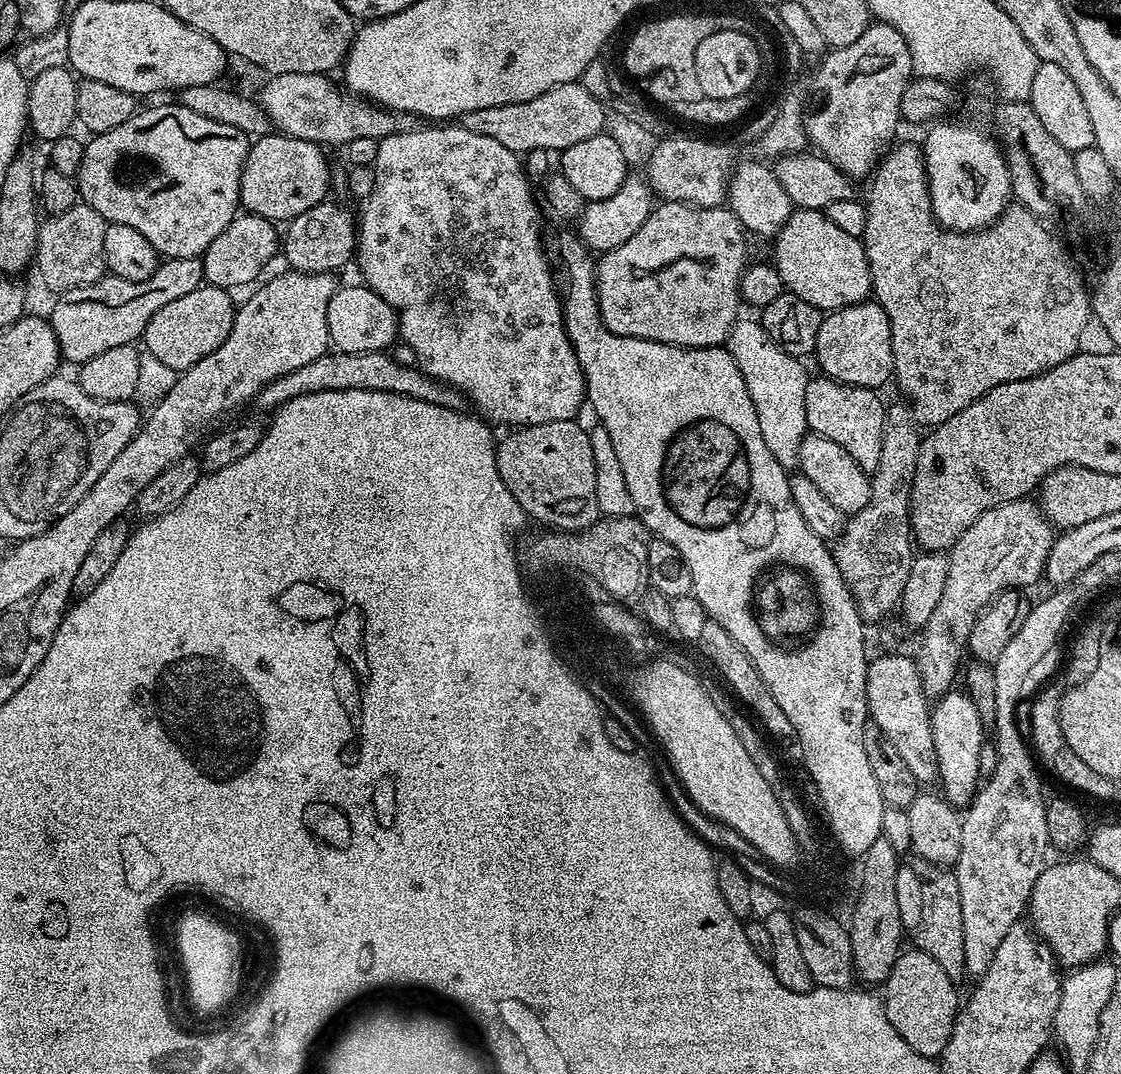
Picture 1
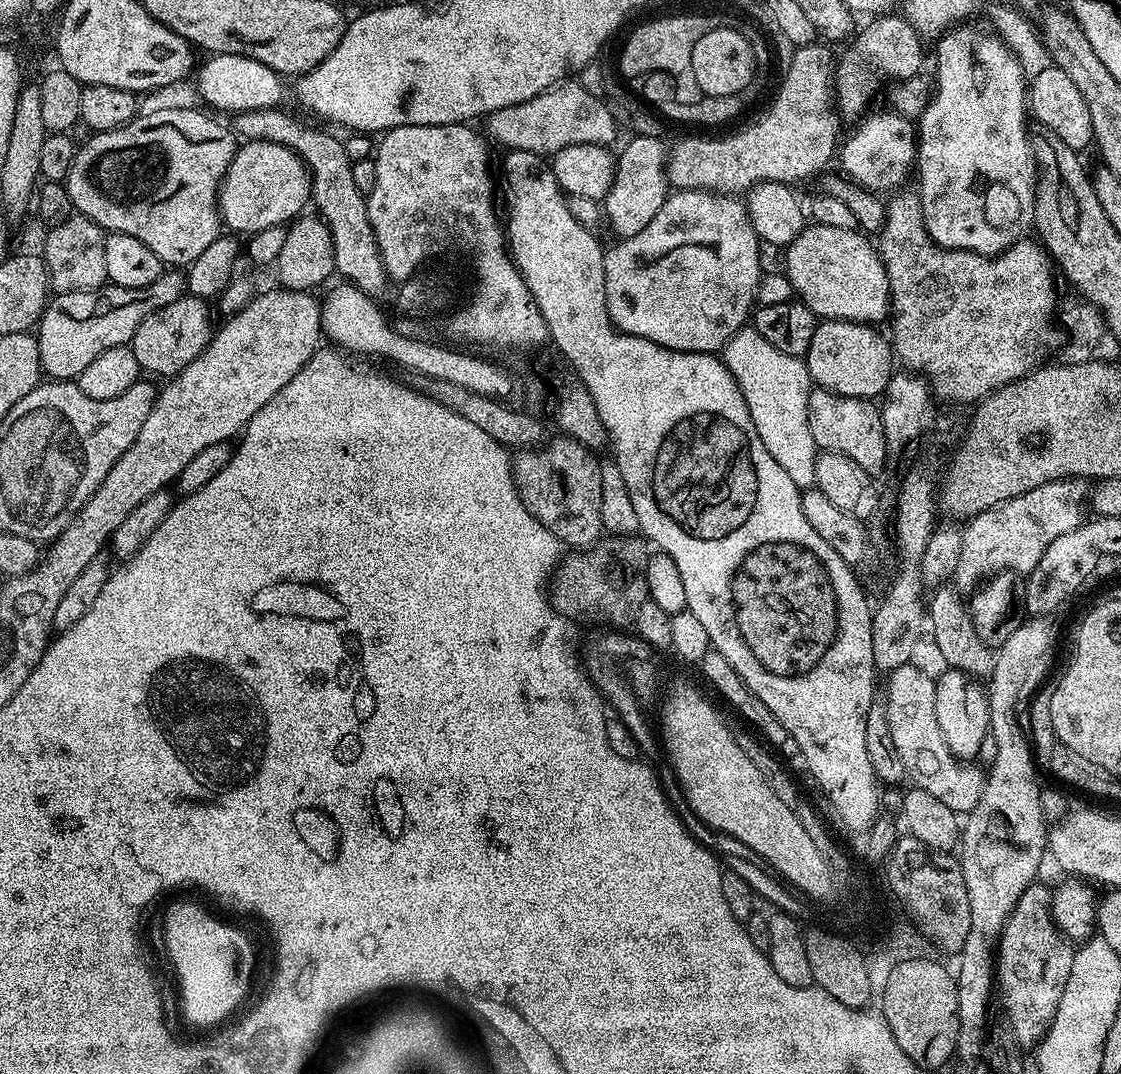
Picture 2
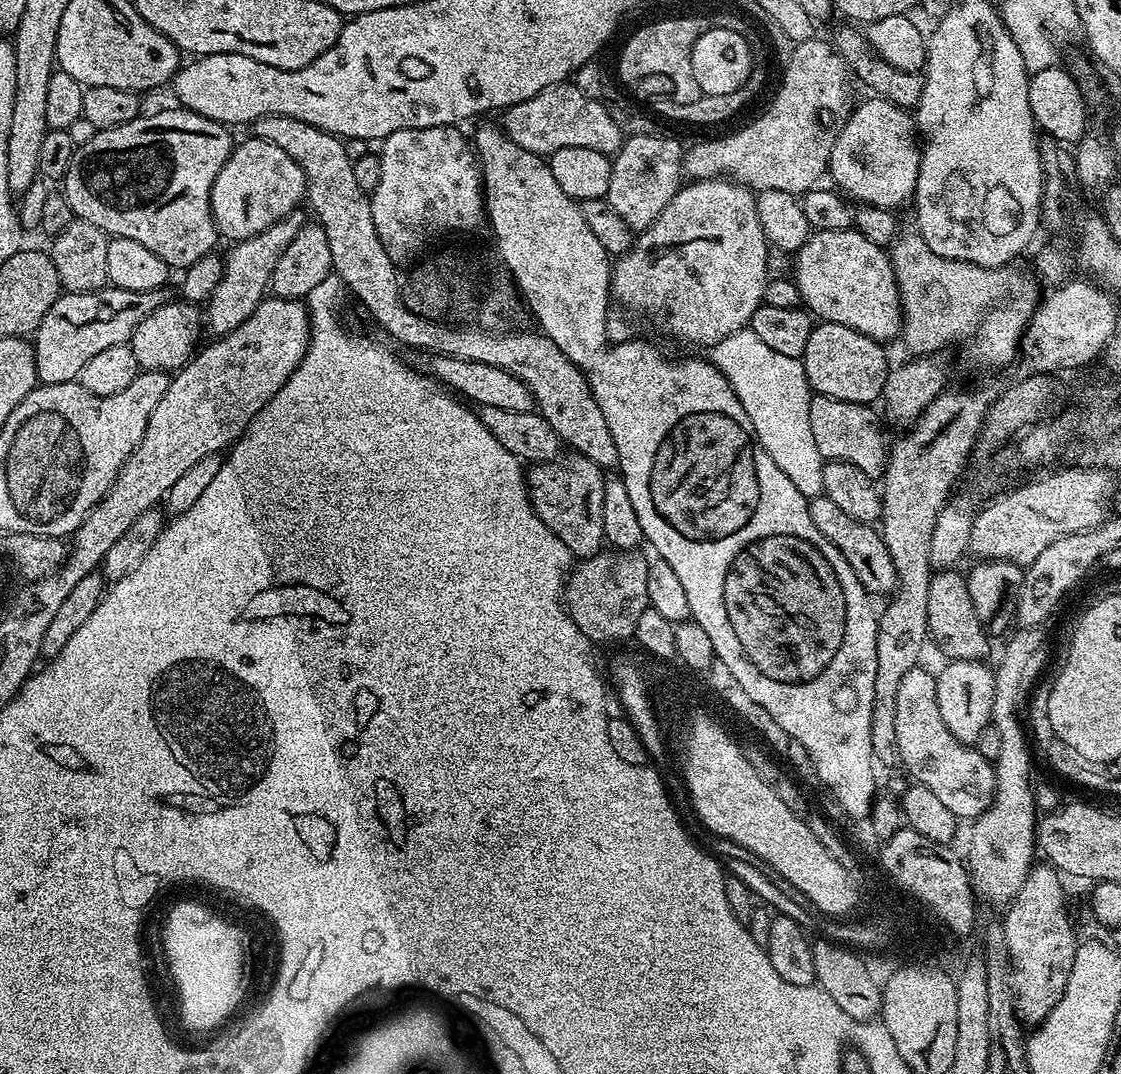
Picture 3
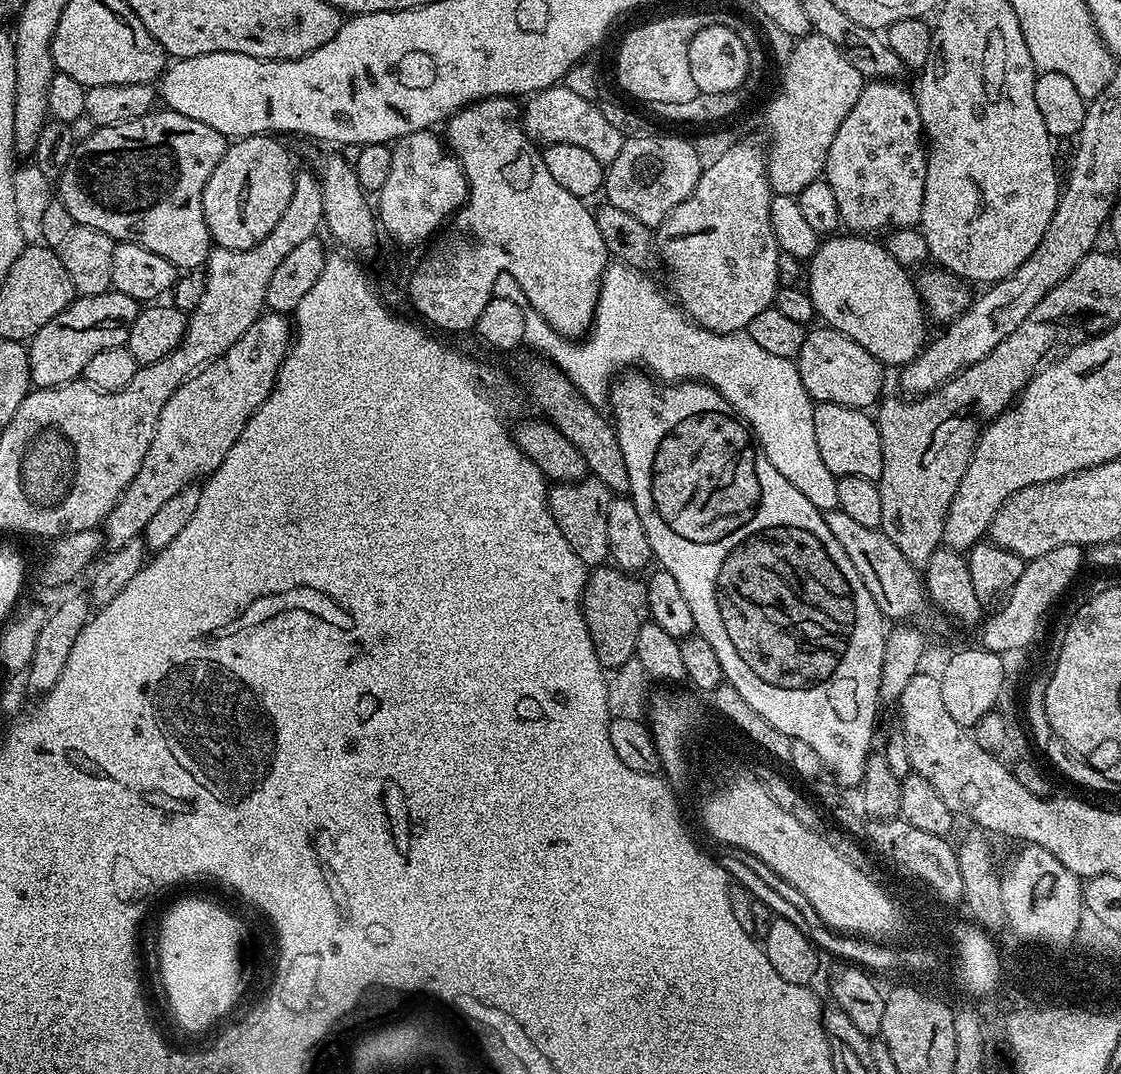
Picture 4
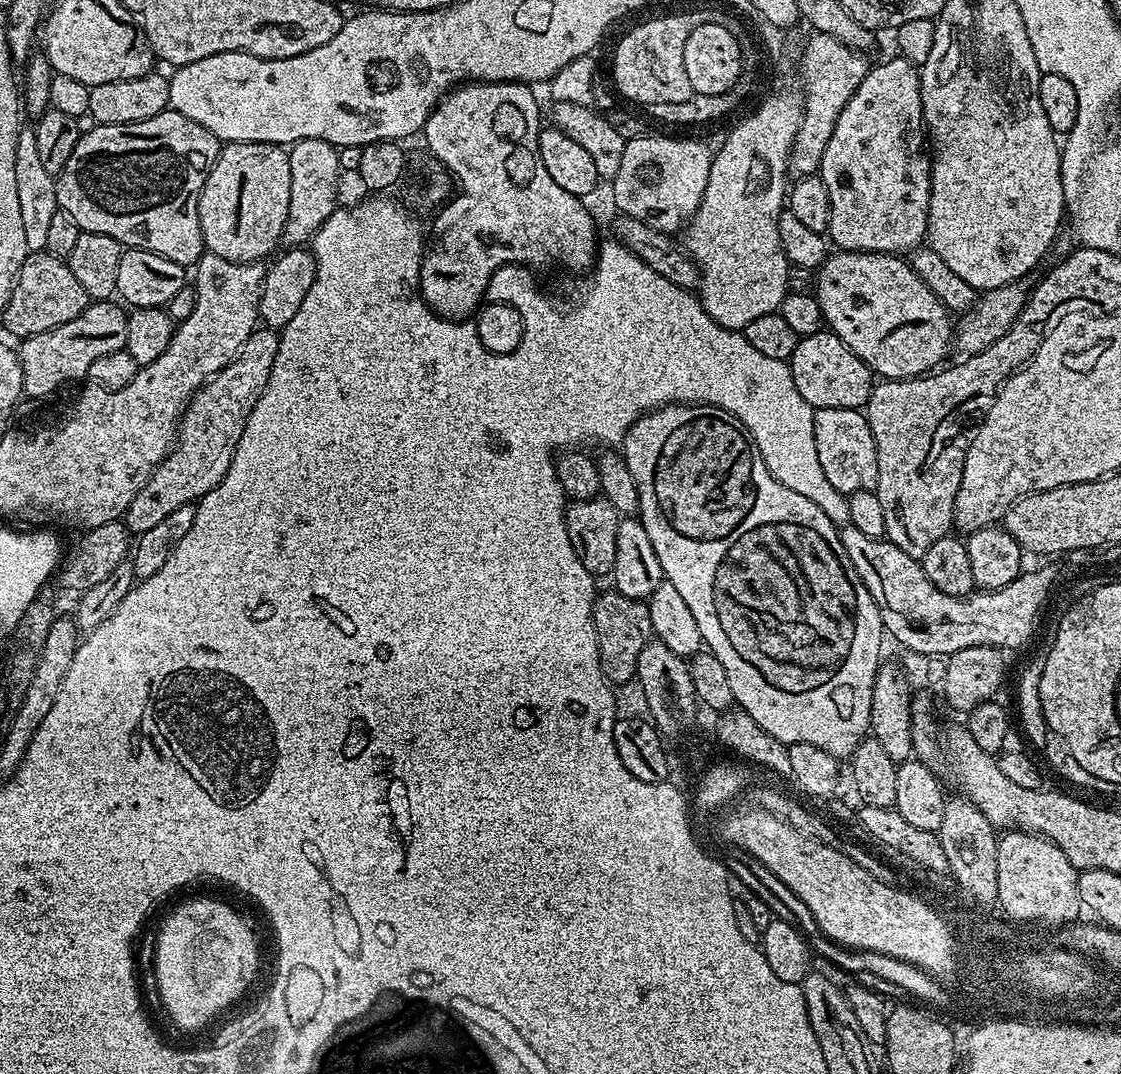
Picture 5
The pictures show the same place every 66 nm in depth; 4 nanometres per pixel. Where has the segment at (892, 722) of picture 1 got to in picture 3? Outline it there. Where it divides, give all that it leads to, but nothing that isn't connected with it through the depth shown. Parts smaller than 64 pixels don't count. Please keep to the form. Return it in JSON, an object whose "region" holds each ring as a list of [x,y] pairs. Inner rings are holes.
{"region":[[[924,666],[911,668],[898,685],[898,696],[894,698],[894,731],[898,733],[898,754],[902,768],[912,775],[911,779],[915,783],[931,790],[946,806],[946,810],[950,810],[950,814],[958,818],[975,818],[992,805],[992,796],[996,793],[993,761],[984,758],[975,747],[958,742],[958,738],[946,730],[946,722],[942,722],[942,713],[938,710],[936,676],[928,673]]]}

